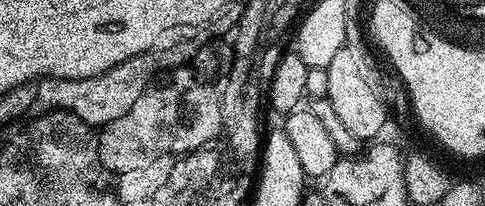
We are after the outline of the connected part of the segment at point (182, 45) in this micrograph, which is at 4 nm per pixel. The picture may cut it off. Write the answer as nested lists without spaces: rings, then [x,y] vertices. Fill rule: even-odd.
[[[191,30],[180,32],[169,40],[159,41],[159,48],[155,48],[153,52],[149,52],[146,56],[135,58],[135,60],[115,68],[107,76],[95,78],[95,80],[75,79],[73,82],[67,82],[50,76],[42,76],[37,82],[39,87],[41,87],[37,104],[34,107],[29,103],[29,107],[23,111],[23,117],[34,117],[42,108],[69,106],[77,114],[81,114],[85,120],[91,120],[91,122],[101,122],[105,118],[115,118],[115,116],[123,114],[131,106],[131,102],[137,98],[141,86],[145,84],[145,80],[149,76],[149,72],[153,72],[155,68],[159,68],[163,64],[177,64],[183,58],[187,58],[189,54],[193,54],[193,50],[199,46],[199,42],[203,42],[203,40],[197,40],[197,38],[199,36],[196,36]]]

